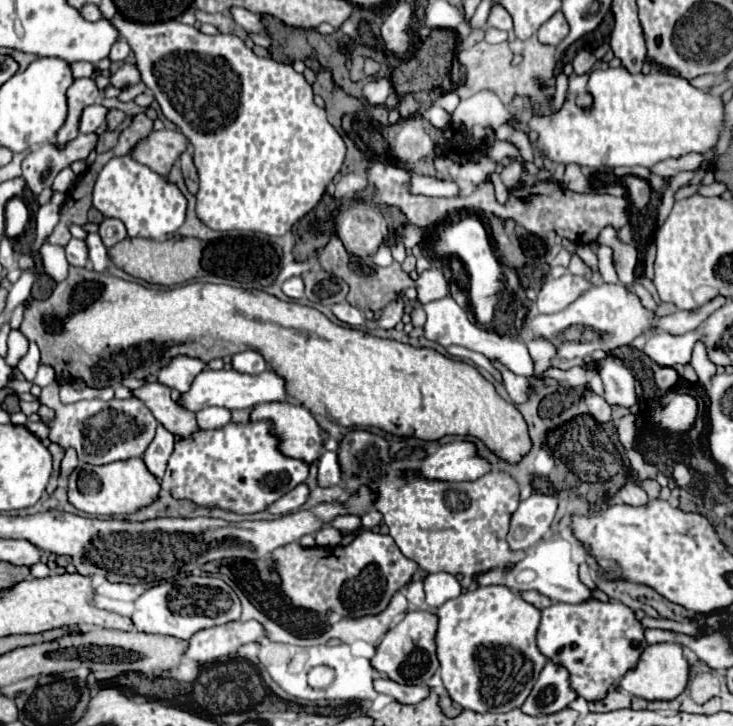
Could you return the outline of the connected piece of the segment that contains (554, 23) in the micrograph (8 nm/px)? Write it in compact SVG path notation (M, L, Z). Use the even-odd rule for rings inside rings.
M561 12L551 16L537 32L541 44L553 44L553 46L557 46L567 34L569 34L569 24Z

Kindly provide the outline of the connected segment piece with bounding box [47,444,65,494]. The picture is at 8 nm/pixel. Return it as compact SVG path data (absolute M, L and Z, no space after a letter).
M51 444L51 446L49 446L49 452L51 452L51 456L53 456L53 476L51 476L51 482L49 482L47 492L53 494L55 488L57 488L57 480L59 480L59 464L61 464L61 460L63 460L63 456L65 456L65 448L59 446L59 444Z

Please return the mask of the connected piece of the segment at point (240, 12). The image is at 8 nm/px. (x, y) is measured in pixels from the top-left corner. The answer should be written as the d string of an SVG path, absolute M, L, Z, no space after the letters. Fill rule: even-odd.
M231 8L231 18L235 20L235 24L245 28L247 32L261 32L263 34L263 22L257 14L253 14L245 8Z

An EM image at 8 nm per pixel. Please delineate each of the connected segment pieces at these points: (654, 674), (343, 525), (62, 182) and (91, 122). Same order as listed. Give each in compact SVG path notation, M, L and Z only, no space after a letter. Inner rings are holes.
M651 644L643 650L639 662L635 668L631 668L619 682L619 686L633 696L645 698L645 700L671 700L679 696L685 686L687 686L687 676L689 676L689 666L683 658L683 648L681 644Z
M345 514L337 516L331 523L330 526L342 530L342 536L348 534L358 535L362 532L361 518L354 514Z
M63 168L57 176L55 176L55 180L53 180L53 184L51 184L51 190L57 190L57 192L69 192L71 188L73 188L73 184L75 184L75 172L71 170L71 168Z
M101 104L85 108L81 114L81 120L79 120L79 132L81 134L95 132L105 122L105 114L107 114L107 108L103 108Z

